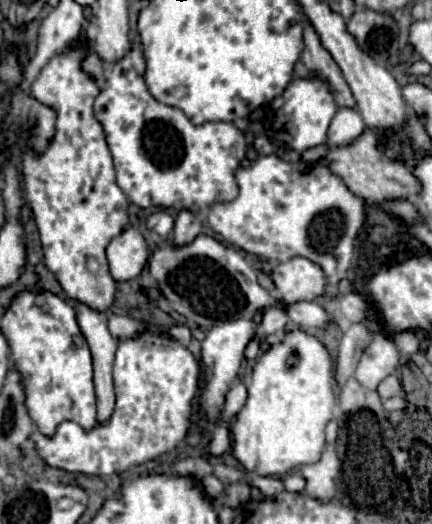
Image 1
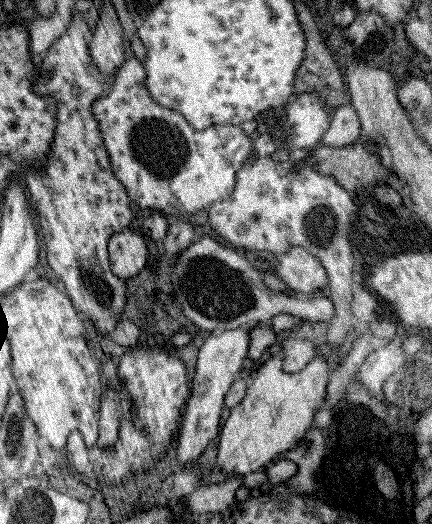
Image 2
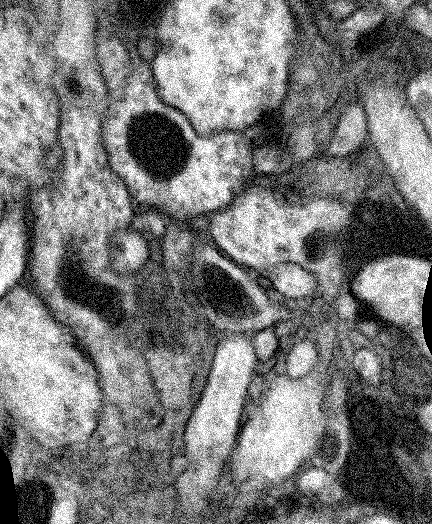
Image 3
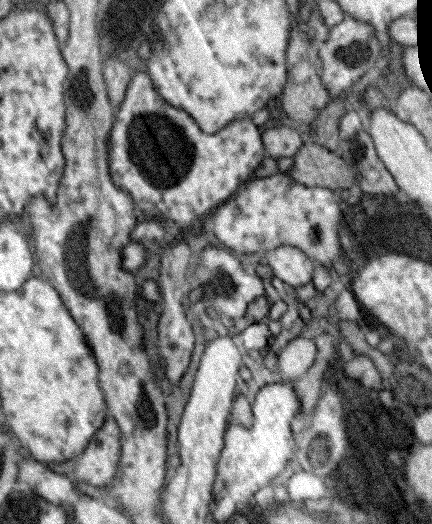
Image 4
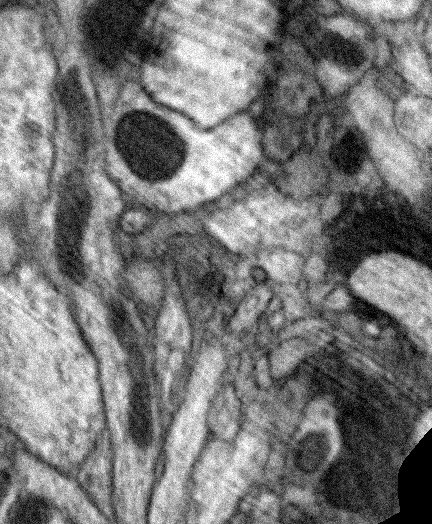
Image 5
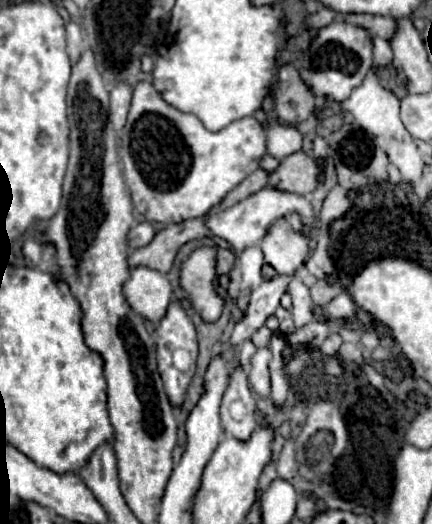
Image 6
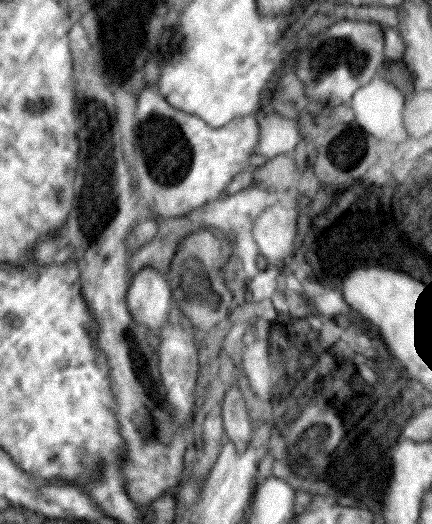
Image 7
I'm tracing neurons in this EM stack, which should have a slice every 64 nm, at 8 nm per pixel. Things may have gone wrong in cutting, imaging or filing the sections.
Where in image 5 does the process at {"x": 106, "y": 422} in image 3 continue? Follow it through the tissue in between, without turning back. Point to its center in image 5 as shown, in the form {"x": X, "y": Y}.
{"x": 95, "y": 477}

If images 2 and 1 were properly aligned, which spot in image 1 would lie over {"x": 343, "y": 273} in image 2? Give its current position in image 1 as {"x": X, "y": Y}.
{"x": 336, "y": 277}

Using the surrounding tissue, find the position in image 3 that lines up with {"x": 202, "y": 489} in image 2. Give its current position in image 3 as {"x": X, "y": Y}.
{"x": 222, "y": 481}

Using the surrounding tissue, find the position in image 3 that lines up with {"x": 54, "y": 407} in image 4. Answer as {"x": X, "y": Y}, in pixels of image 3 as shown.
{"x": 51, "y": 406}

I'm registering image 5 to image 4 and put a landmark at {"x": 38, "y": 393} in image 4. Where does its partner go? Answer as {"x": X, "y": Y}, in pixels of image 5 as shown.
{"x": 40, "y": 390}

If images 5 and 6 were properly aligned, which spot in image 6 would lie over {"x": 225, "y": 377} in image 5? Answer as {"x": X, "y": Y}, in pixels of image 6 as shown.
{"x": 237, "y": 375}

